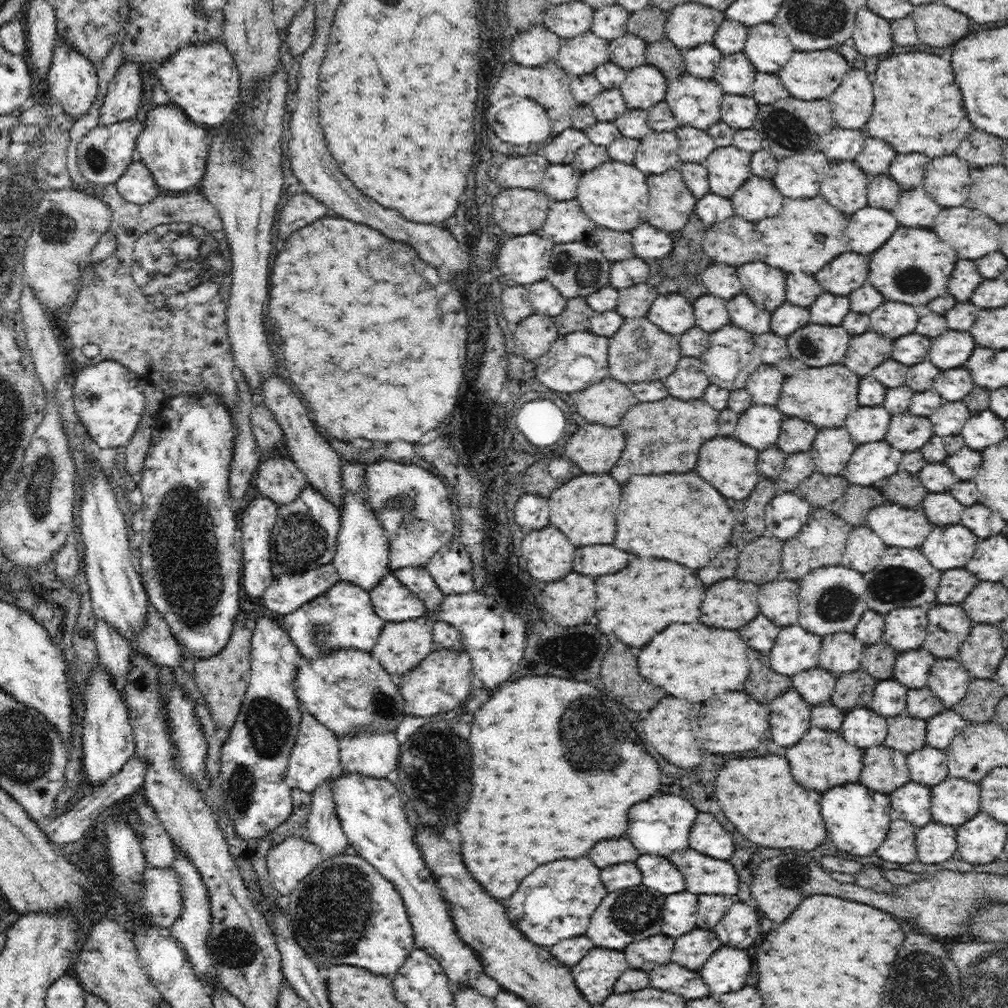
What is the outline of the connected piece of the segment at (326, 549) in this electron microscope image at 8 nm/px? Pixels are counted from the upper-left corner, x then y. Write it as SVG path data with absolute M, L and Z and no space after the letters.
M307 483L298 498L290 504L278 505L277 518L271 535L271 564L274 577L281 575L300 575L309 570L332 562L335 556L337 538L340 530L340 509L326 500L311 484Z

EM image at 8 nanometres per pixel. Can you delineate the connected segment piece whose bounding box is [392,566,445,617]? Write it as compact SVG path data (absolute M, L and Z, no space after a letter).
M410 566L392 570L392 572L396 575L396 579L404 584L404 587L407 587L413 594L422 599L424 607L427 608L427 615L433 617L440 610L440 604L443 603L445 595L436 585L426 566Z

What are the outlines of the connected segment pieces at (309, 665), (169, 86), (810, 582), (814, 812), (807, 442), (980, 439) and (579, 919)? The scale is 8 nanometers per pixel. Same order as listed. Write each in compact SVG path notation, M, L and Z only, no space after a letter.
M338 648L314 660L301 657L294 680L293 688L302 708L337 737L370 730L395 732L406 716L396 678L366 650Z
M212 41L182 46L172 56L163 60L162 66L158 68L156 77L168 94L170 102L182 108L196 124L213 130L228 120L237 104L240 103L240 96L243 95L241 89L242 77L240 77L240 74L240 70L234 63L233 56L223 41Z
M841 564L815 568L799 581L799 585L799 624L821 637L836 632L853 634L865 609L869 608L865 601L867 582L863 574Z
M768 754L762 758L728 760L718 772L716 794L728 820L754 844L814 850L826 836L820 816L820 794L816 790L804 792L804 788L794 782L784 756Z
M786 416L782 421L776 445L787 455L808 453L818 430L819 428L812 422L795 416Z
M989 408L972 414L960 432L965 445L980 451L986 446L998 444L1000 440L1006 438L1004 421L1005 419L996 416Z
M584 856L576 860L554 860L550 864L542 864L528 878L524 878L518 890L512 894L508 902L510 920L528 940L544 950L559 940L584 934L592 912L608 894L598 872L600 870L590 862L590 858Z

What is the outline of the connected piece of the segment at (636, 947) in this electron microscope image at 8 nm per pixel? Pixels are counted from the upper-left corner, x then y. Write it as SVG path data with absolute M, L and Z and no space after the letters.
M658 934L646 940L640 940L632 946L628 946L626 952L626 960L630 962L632 968L640 968L640 970L652 970L660 964L670 962L670 954L672 954L672 946L674 940L670 936Z

